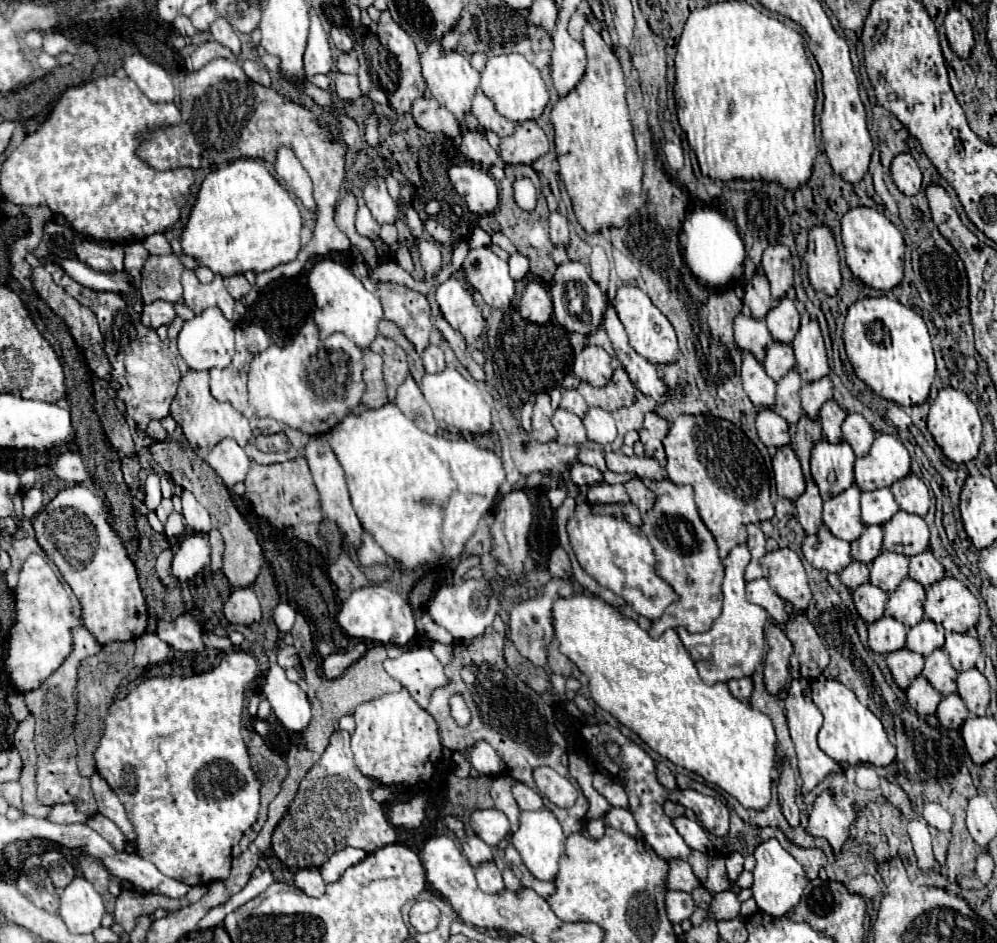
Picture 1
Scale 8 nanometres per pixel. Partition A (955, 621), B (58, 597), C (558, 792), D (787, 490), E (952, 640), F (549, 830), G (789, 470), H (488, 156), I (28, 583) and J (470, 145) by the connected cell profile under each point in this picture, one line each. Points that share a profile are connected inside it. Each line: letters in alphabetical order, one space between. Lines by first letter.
A
B I
C
D G
E
F
H J

